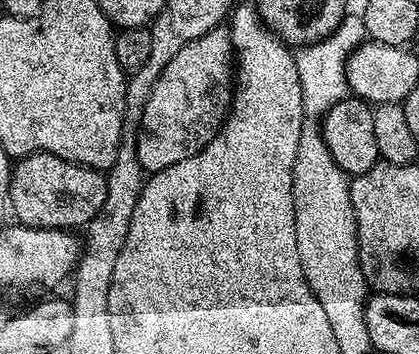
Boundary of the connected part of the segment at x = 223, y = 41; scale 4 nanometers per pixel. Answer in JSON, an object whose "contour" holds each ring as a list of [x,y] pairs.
{"contour":[[[227,28],[212,29],[202,39],[194,39],[166,63],[162,75],[158,75],[158,83],[154,83],[154,91],[150,91],[150,99],[146,99],[146,107],[140,120],[140,134],[136,137],[138,163],[149,174],[162,171],[166,167],[174,167],[174,163],[182,163],[182,159],[190,159],[190,155],[198,155],[216,138],[216,133],[224,124],[232,108],[234,96],[234,50],[232,34]]]}

